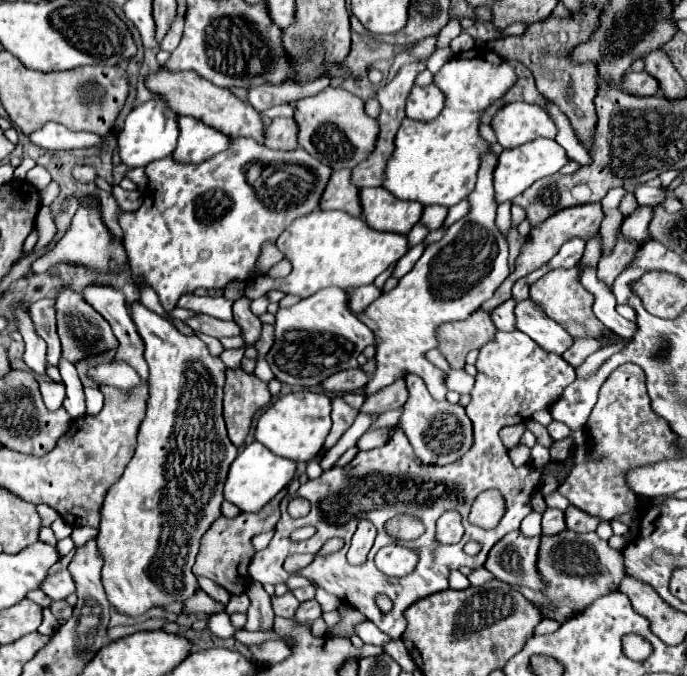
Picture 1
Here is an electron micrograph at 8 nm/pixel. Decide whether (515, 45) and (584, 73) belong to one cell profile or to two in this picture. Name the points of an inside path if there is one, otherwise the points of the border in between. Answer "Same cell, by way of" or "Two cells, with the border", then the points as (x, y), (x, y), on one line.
Same cell, by way of (550, 62)

